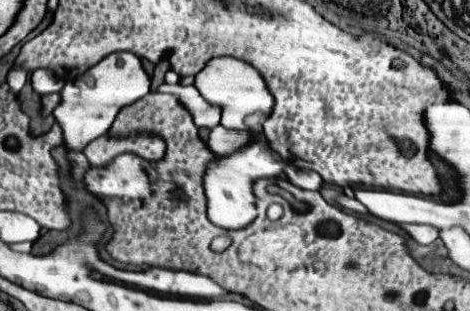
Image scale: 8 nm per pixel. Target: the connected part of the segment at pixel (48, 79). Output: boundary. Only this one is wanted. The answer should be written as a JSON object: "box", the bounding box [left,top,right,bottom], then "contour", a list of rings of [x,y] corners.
{"box":[31,69,65,95],"contour":[[[37,69],[33,75],[31,75],[31,85],[33,85],[33,91],[39,93],[39,95],[47,95],[47,93],[59,93],[65,85],[63,79],[55,77],[53,71],[47,71],[47,69]]]}

